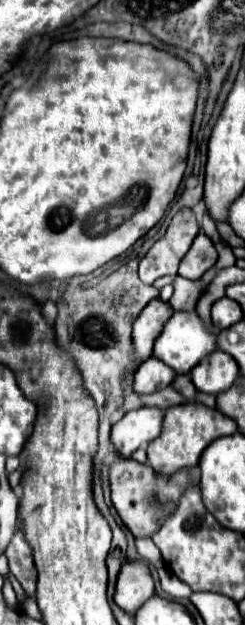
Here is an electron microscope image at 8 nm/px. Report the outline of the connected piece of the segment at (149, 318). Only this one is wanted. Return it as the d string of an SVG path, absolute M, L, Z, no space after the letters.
M152 299L142 309L138 319L134 321L134 331L132 331L138 363L146 361L152 355L154 339L160 335L160 331L164 329L164 323L172 317L172 313L174 313L172 307L162 299Z

